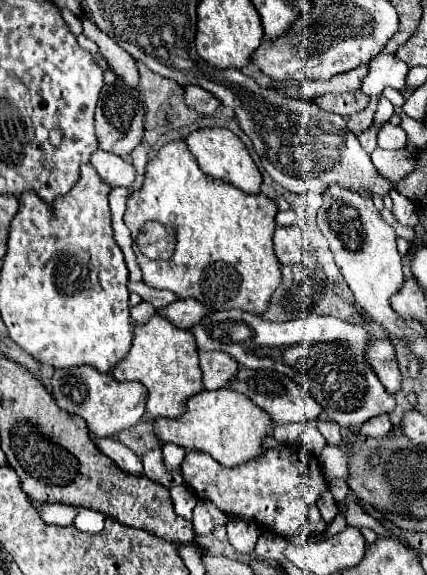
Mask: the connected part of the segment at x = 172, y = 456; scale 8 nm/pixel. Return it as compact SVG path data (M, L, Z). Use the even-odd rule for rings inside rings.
M164 443L162 453L164 453L164 463L166 463L168 469L180 467L180 463L182 463L182 459L184 459L184 455L186 455L184 447L180 447L180 445L170 445L170 443Z

